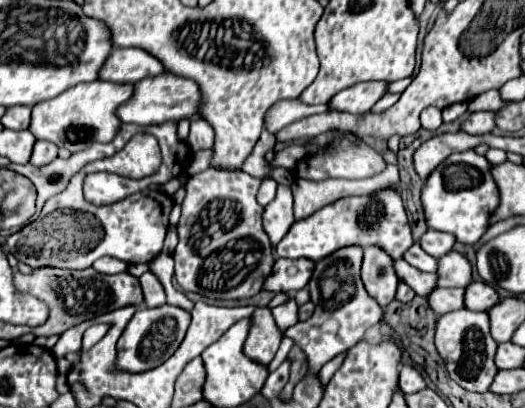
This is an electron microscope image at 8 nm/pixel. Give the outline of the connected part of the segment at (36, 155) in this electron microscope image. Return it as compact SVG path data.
M37 140L35 148L33 148L33 156L31 156L31 164L35 166L45 166L49 162L53 162L57 158L59 148L53 142L45 142L45 140Z

